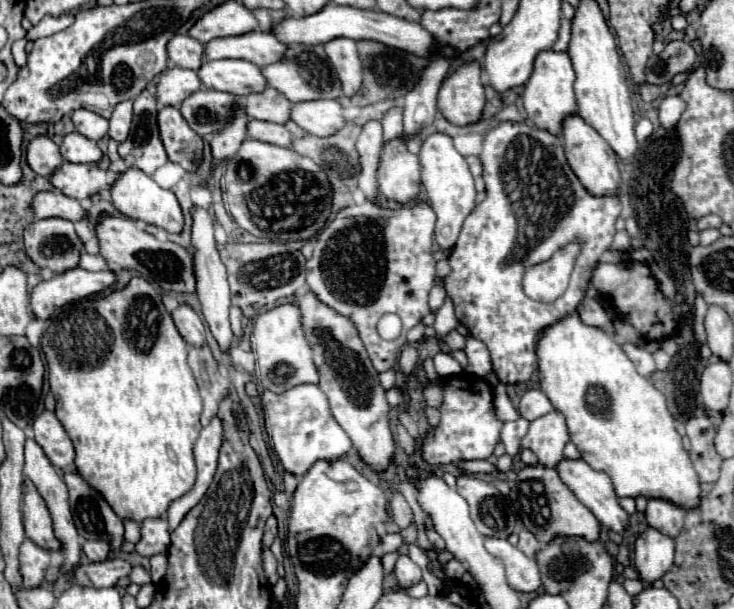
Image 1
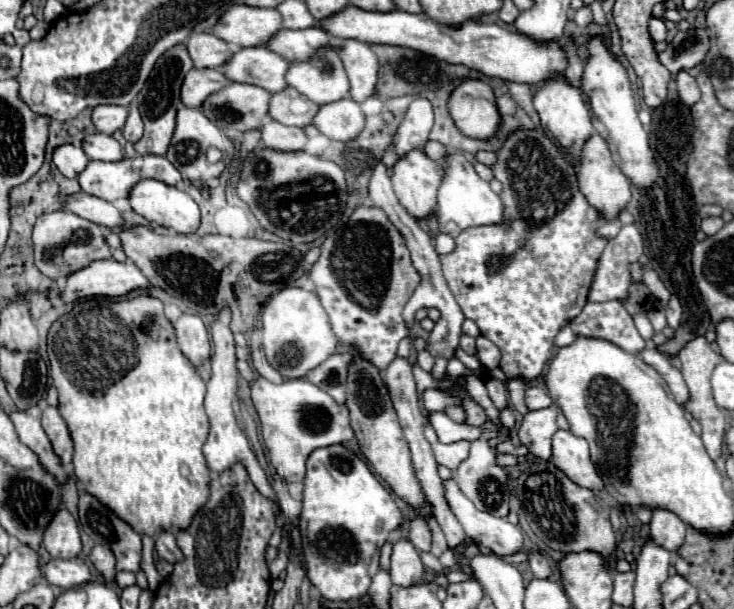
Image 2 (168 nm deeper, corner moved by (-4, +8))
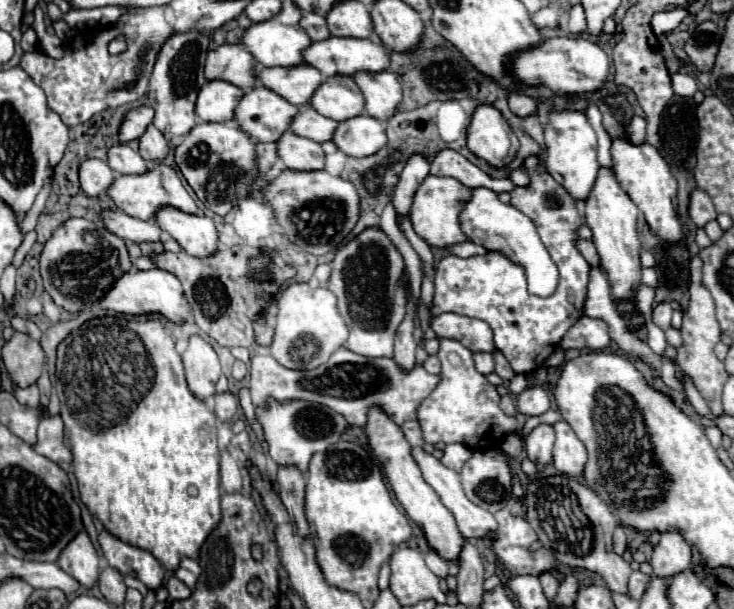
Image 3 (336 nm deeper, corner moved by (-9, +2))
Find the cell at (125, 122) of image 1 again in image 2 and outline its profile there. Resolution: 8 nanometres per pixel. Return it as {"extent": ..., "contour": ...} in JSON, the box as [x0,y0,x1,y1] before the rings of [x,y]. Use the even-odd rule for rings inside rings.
{"extent":[123,106,143,142],"contour":[[[131,106],[131,114],[125,122],[125,128],[123,128],[123,136],[127,142],[139,142],[141,136],[143,136],[143,120],[139,116],[139,110],[135,106]]]}

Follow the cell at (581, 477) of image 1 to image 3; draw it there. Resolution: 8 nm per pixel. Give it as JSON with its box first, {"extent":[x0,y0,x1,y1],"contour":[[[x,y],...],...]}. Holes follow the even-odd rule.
{"extent":[554,422,588,478],"contour":[[[556,422],[554,430],[556,430],[554,468],[572,478],[580,478],[584,474],[584,466],[588,460],[586,446],[566,422]]]}

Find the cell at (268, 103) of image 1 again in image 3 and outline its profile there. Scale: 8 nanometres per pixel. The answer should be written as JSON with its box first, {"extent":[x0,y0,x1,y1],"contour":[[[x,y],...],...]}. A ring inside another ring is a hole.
{"extent":[290,104,336,142],"contour":[[[304,104],[298,108],[298,114],[292,118],[290,130],[302,138],[310,138],[314,142],[326,142],[332,138],[336,122],[318,114],[312,106]]]}

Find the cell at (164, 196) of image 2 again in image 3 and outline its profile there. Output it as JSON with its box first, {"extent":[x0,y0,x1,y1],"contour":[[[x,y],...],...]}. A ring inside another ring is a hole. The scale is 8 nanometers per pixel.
{"extent":[154,206,218,256],"contour":[[[162,206],[156,210],[154,220],[192,256],[210,256],[218,250],[214,222],[204,214],[186,214],[174,206]]]}

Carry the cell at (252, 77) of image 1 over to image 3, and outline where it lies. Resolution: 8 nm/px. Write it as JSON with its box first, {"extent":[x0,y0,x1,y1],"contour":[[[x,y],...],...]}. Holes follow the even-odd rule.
{"extent":[254,64,324,106],"contour":[[[298,64],[294,68],[256,68],[254,76],[258,84],[290,100],[294,106],[306,104],[324,80],[324,76],[308,64]]]}

